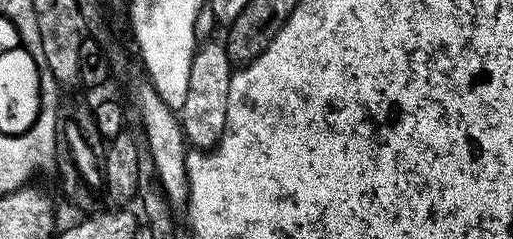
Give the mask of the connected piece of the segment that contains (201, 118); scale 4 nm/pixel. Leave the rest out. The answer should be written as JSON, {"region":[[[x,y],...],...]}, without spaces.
{"region":[[[221,42],[206,43],[195,50],[188,73],[188,97],[180,112],[182,133],[187,144],[194,149],[213,149],[218,146],[228,121],[228,85],[232,64],[225,46]]]}

